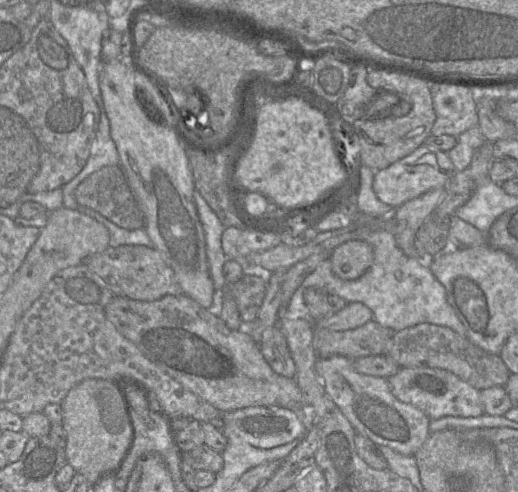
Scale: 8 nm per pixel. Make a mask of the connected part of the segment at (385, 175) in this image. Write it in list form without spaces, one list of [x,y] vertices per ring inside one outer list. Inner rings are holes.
[[[422,144],[408,156],[394,162],[380,171],[376,171],[373,180],[373,191],[377,198],[393,208],[422,194],[441,187],[446,187],[455,168],[447,152],[432,149]]]

